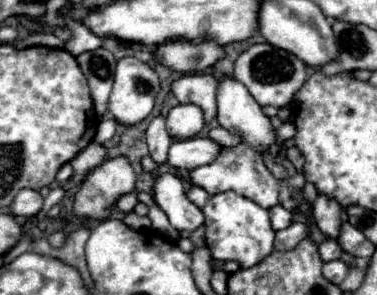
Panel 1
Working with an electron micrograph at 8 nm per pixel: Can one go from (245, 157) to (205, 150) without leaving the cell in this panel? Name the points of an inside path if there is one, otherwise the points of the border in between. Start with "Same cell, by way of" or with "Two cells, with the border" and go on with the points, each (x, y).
Two cells, with the border (188, 173), (195, 168), (199, 168), (199, 166), (206, 166), (214, 162), (217, 156), (219, 156), (219, 152), (224, 148)

